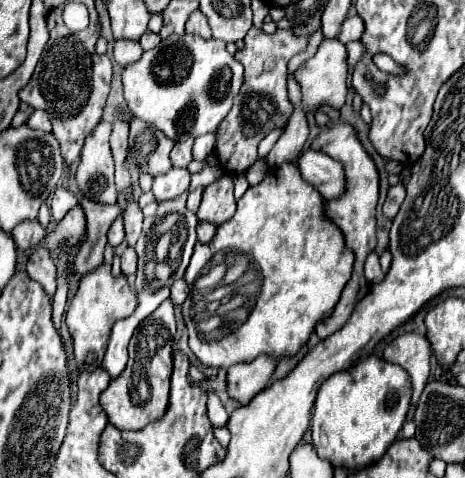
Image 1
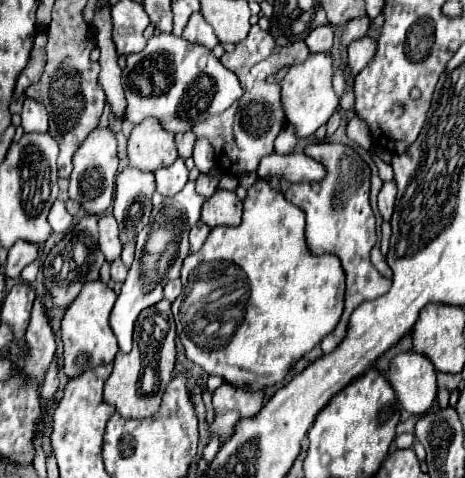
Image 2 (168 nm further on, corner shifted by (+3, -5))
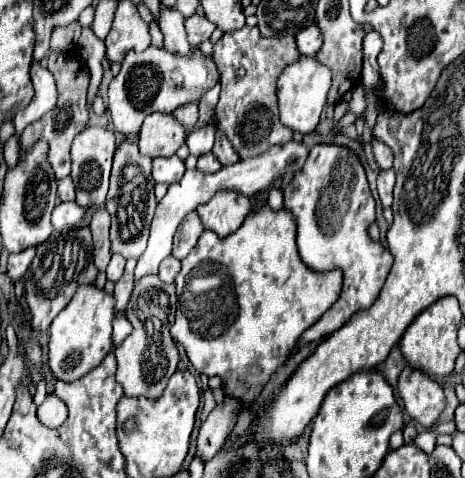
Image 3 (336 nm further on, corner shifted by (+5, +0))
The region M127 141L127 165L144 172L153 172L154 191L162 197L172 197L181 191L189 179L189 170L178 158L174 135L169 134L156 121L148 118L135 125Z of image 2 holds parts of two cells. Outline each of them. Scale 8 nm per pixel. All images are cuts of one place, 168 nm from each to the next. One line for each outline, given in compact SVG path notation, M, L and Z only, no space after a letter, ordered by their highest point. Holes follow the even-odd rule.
M155 118L144 119L132 130L127 141L128 166L144 172L154 172L157 169L169 167L178 159L174 135L165 131Z
M180 158L175 163L153 172L154 191L162 197L172 197L181 191L189 179L189 170Z

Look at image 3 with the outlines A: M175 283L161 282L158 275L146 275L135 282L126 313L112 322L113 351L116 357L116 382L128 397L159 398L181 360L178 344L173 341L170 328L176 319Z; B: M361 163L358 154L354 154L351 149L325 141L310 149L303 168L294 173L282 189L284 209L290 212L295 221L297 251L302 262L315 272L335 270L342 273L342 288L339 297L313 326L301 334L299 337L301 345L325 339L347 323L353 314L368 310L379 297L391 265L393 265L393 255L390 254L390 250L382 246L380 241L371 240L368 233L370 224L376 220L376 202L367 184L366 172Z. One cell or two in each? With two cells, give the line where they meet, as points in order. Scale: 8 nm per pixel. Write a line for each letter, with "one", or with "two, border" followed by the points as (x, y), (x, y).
A: two, border (125, 314), (125, 319), (130, 324), (131, 331), (119, 345), (113, 348)
B: one

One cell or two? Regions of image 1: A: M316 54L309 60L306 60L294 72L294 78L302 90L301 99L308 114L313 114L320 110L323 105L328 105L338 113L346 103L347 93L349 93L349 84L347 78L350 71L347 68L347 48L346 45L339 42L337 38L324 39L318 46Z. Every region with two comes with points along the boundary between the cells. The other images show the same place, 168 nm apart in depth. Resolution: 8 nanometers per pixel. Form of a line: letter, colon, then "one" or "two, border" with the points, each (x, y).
A: one

